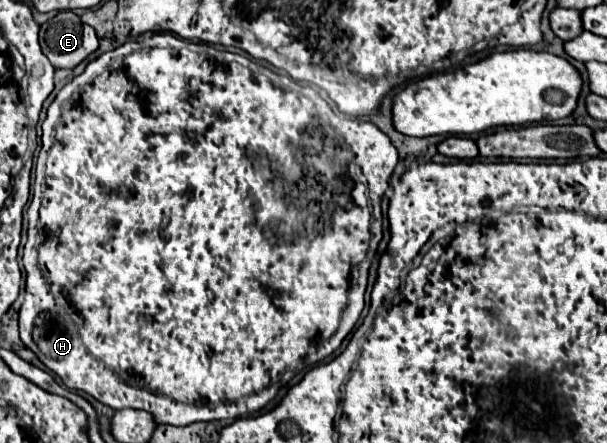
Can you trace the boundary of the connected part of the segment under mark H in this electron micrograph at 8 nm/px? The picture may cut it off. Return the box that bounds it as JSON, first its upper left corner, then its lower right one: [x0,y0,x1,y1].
[20,34,398,426]

